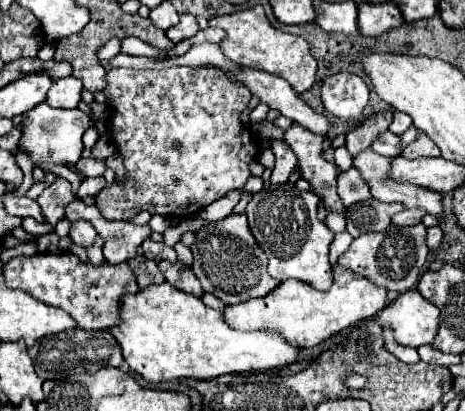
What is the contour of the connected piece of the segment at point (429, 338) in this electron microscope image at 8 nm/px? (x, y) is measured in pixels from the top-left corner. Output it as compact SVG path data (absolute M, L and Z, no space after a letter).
M416 289L402 293L396 303L380 313L376 321L394 329L394 337L400 345L420 347L432 343L440 323L440 311L436 305L426 301Z

